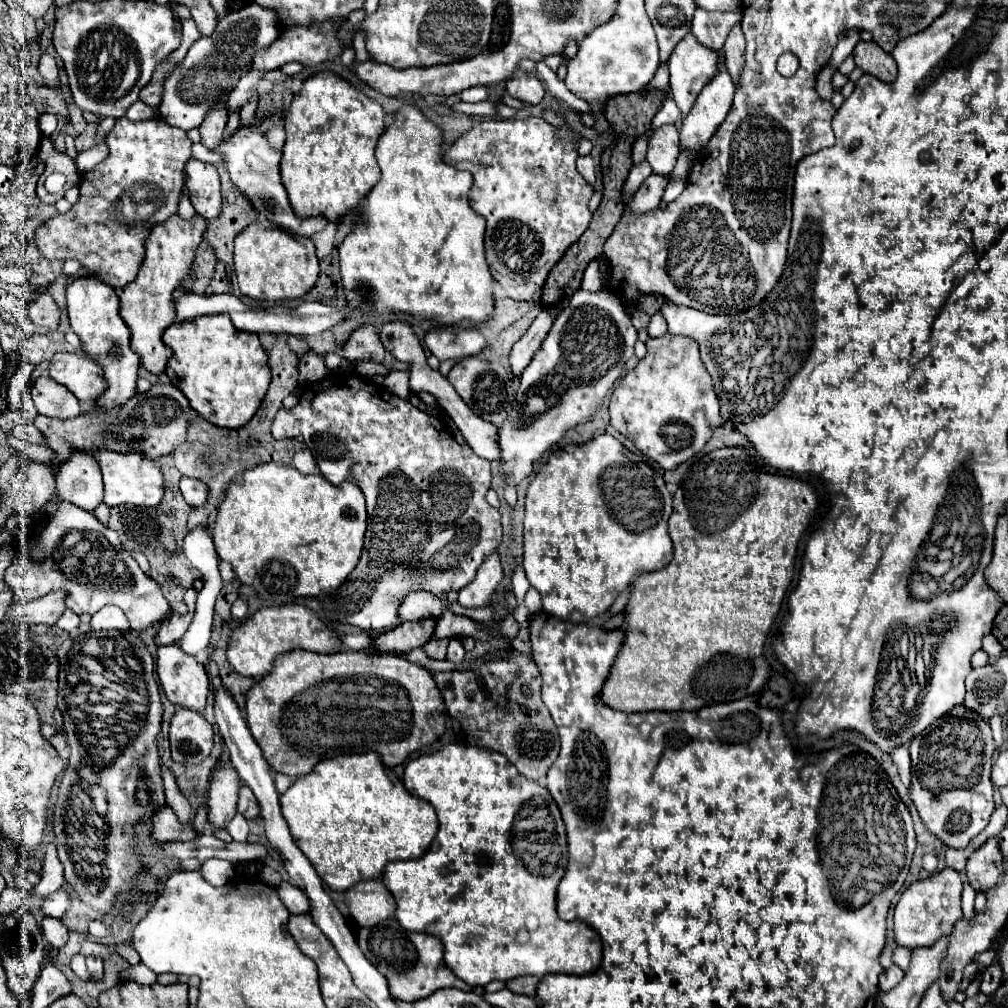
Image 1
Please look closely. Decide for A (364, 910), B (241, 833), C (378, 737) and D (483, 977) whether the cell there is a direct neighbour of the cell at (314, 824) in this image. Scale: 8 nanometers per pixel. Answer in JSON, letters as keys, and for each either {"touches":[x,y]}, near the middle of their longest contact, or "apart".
{"A":{"touches":[362,880]},"B":"apart","C":{"touches":[335,756]},"D":{"touches":[432,839]}}

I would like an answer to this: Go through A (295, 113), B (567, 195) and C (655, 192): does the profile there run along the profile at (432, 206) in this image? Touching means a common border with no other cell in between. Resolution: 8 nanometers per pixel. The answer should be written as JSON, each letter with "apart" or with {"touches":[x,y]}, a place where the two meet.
{"A":{"touches":[378,168]},"B":{"touches":[474,210]},"C":"apart"}

